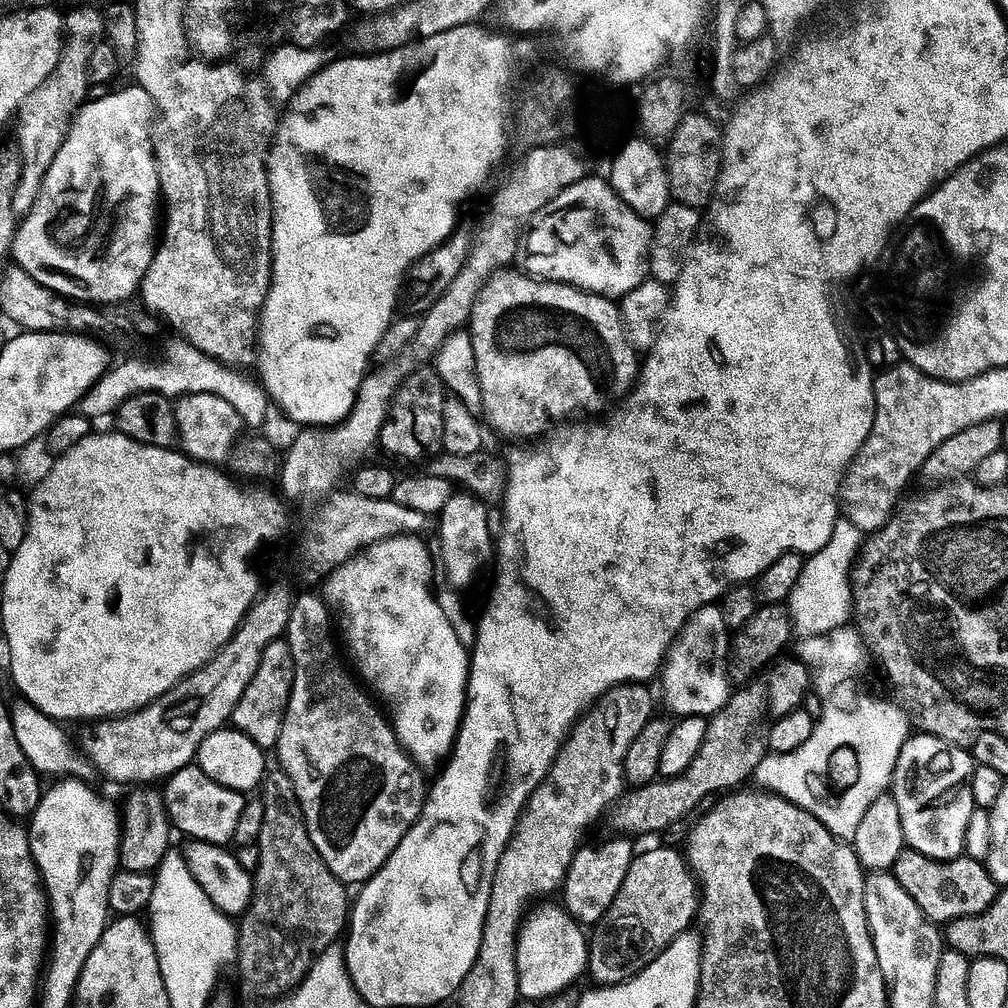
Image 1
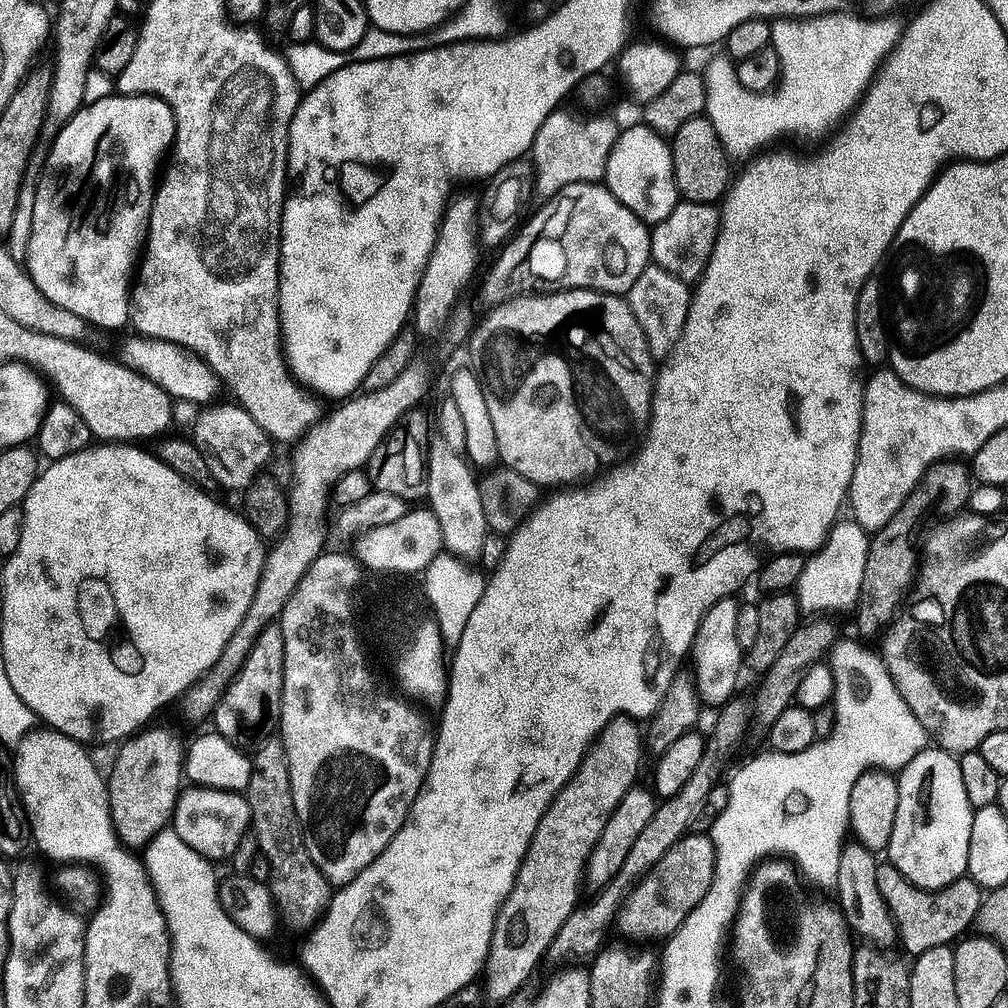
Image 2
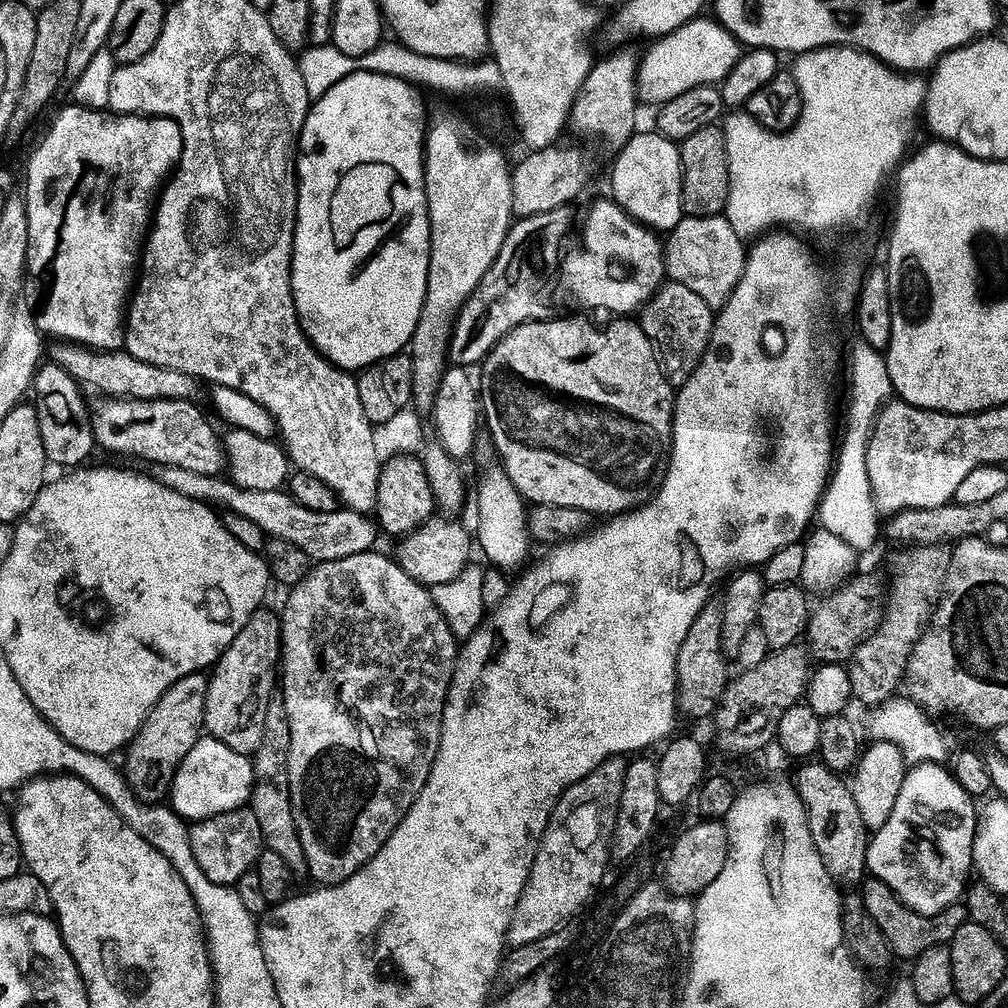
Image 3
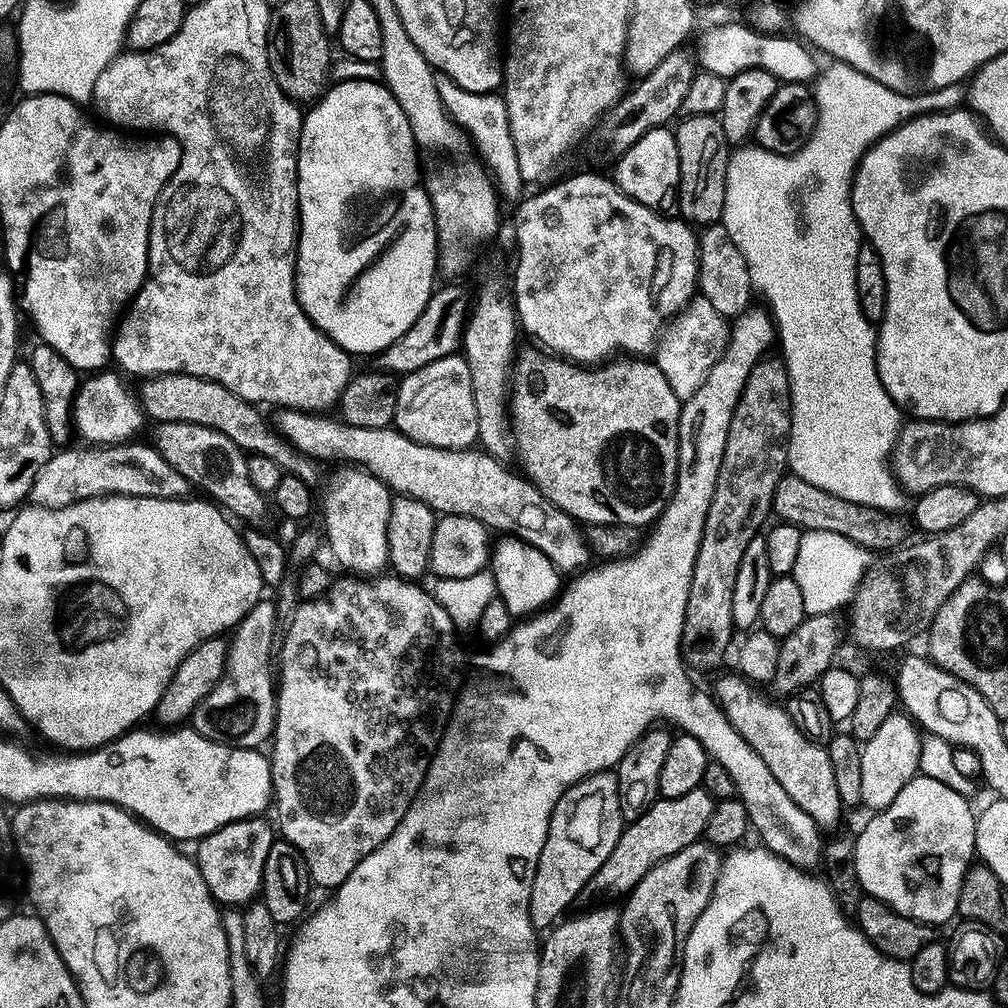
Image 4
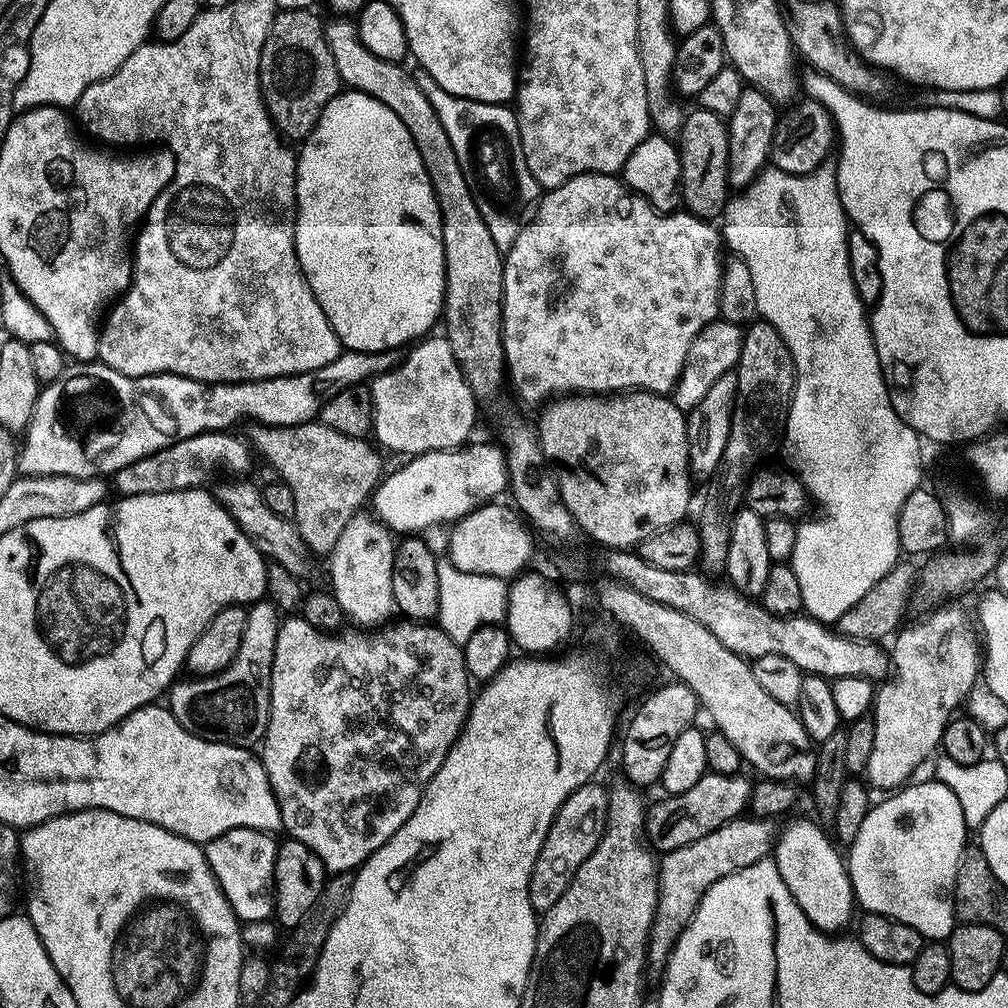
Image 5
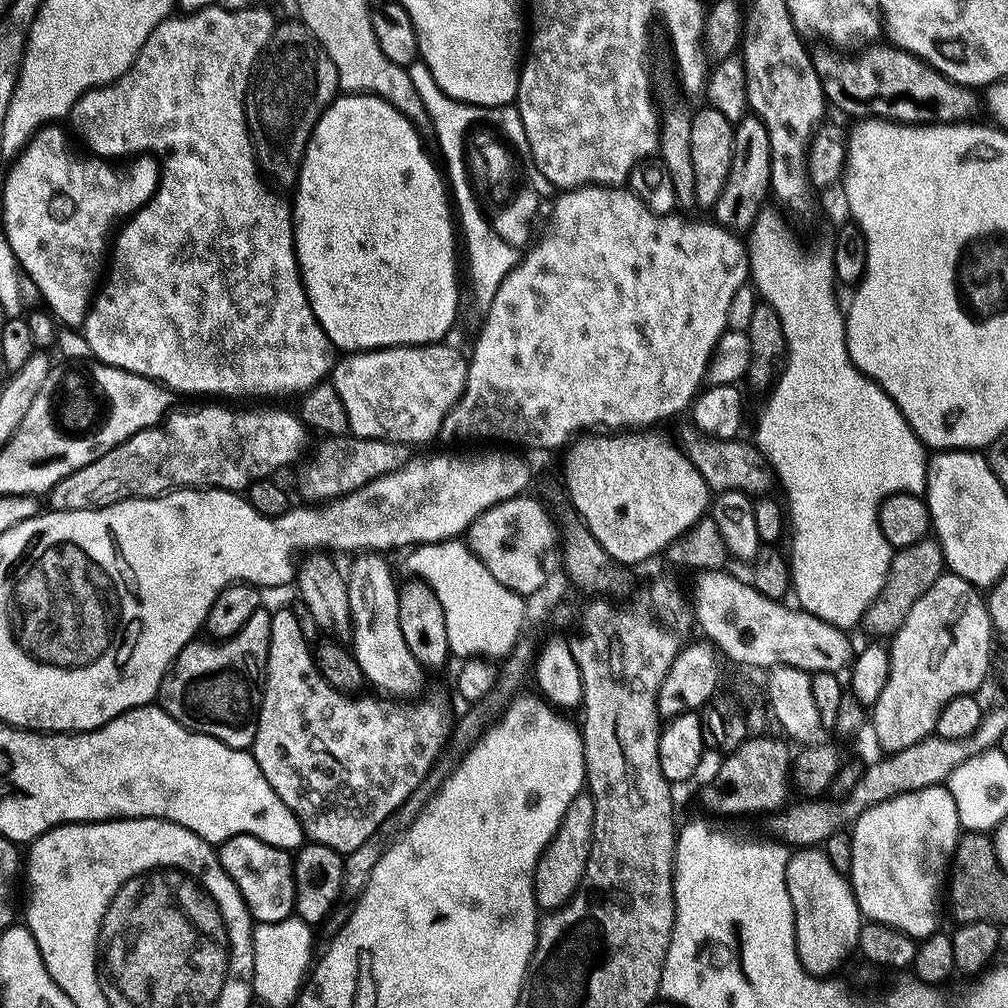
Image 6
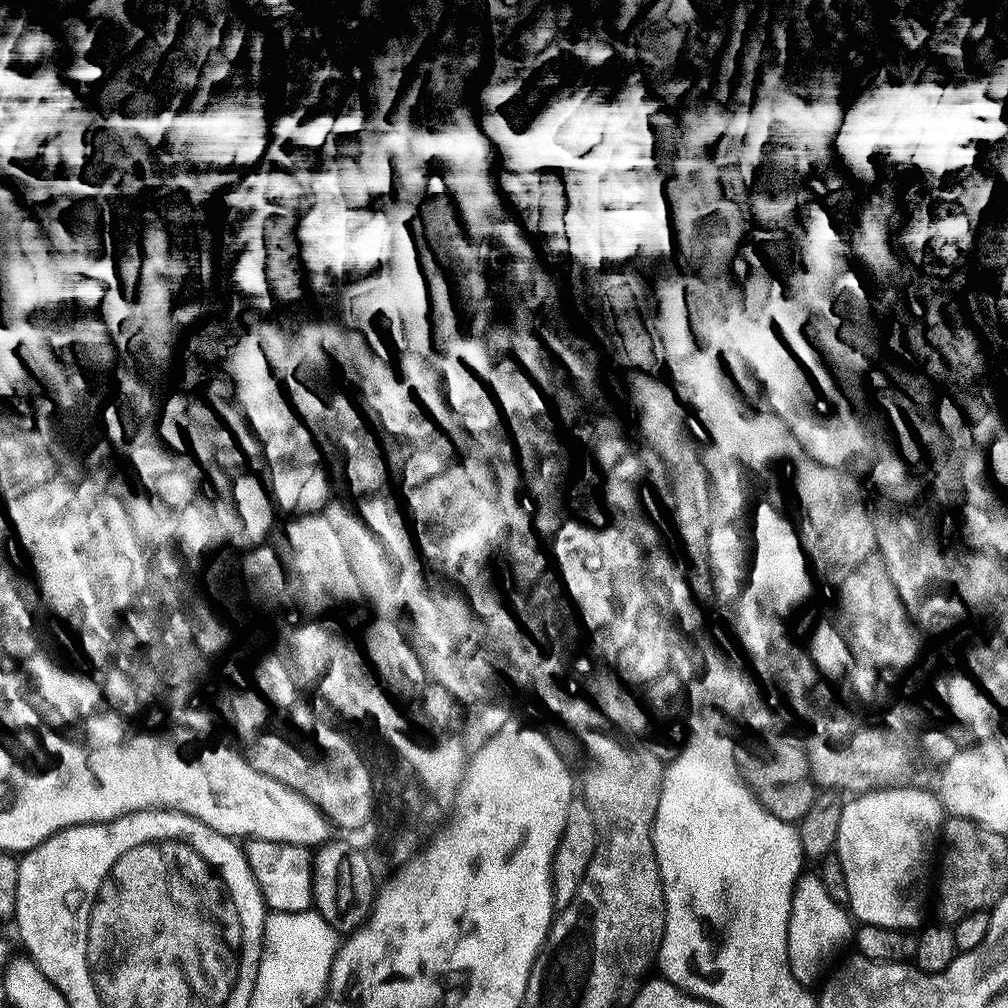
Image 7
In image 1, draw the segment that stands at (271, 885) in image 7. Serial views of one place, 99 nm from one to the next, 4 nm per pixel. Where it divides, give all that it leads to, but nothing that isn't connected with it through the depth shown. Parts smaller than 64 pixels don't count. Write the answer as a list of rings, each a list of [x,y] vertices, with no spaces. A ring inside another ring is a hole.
[[[191,766],[178,770],[167,778],[163,785],[162,795],[164,808],[171,821],[171,827],[189,836],[189,841],[201,840],[207,844],[228,846],[236,839],[238,818],[242,818],[242,810],[246,803],[243,792],[235,792],[210,778],[199,766]]]

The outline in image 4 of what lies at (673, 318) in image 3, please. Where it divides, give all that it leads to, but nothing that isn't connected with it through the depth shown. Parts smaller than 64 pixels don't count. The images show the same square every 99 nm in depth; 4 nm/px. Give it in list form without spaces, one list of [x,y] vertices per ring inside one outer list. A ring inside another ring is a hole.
[[[698,296],[689,304],[688,310],[680,313],[664,330],[654,360],[681,402],[698,394],[698,390],[709,380],[714,367],[728,352],[732,339],[731,325],[731,321],[719,314],[707,298]]]

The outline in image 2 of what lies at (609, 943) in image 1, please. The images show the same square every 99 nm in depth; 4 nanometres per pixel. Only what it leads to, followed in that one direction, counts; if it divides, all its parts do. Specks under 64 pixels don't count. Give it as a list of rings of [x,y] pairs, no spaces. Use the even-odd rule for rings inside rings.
[[[689,834],[678,842],[678,846],[674,846],[666,854],[666,858],[662,858],[662,862],[658,862],[658,866],[649,872],[628,896],[628,900],[621,908],[618,915],[618,932],[624,936],[629,936],[632,940],[661,940],[667,941],[676,931],[686,922],[686,918],[690,918],[690,914],[695,908],[701,904],[706,898],[706,894],[712,889],[716,883],[716,846],[712,841],[711,835],[695,836]]]

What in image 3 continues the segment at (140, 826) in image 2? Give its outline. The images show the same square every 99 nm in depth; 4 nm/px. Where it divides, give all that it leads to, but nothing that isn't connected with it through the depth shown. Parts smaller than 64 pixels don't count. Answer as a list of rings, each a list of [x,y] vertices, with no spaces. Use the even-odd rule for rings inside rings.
[[[197,674],[182,678],[170,686],[129,744],[125,753],[124,773],[130,788],[144,803],[158,804],[169,797],[177,770],[203,737],[208,682],[207,675]]]

